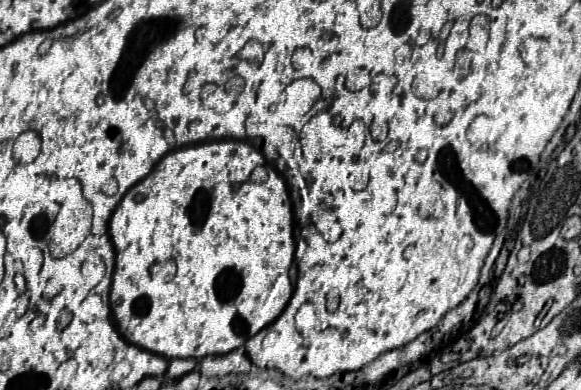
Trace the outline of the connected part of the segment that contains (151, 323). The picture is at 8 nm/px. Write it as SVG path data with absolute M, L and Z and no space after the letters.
M223 139L185 146L181 150L169 152L153 168L153 172L147 178L143 178L141 182L137 182L123 196L123 200L117 204L117 208L115 208L115 212L109 220L109 238L111 238L113 248L115 248L115 274L113 274L113 286L111 286L111 310L113 310L113 320L117 324L117 330L121 332L121 336L129 344L135 344L143 350L155 352L155 354L159 354L167 360L205 358L206 356L215 356L215 354L227 354L231 350L237 350L239 346L243 346L251 336L255 336L265 326L273 324L279 318L279 314L285 310L285 306L287 306L287 302L293 294L293 284L289 280L289 268L293 264L293 254L295 254L291 198L287 194L285 180L275 172L273 172L271 180L267 180L267 182L261 182L261 184L251 182L253 168L261 166L263 162L265 162L263 154L259 150L255 150L251 144L243 142L243 140Z

